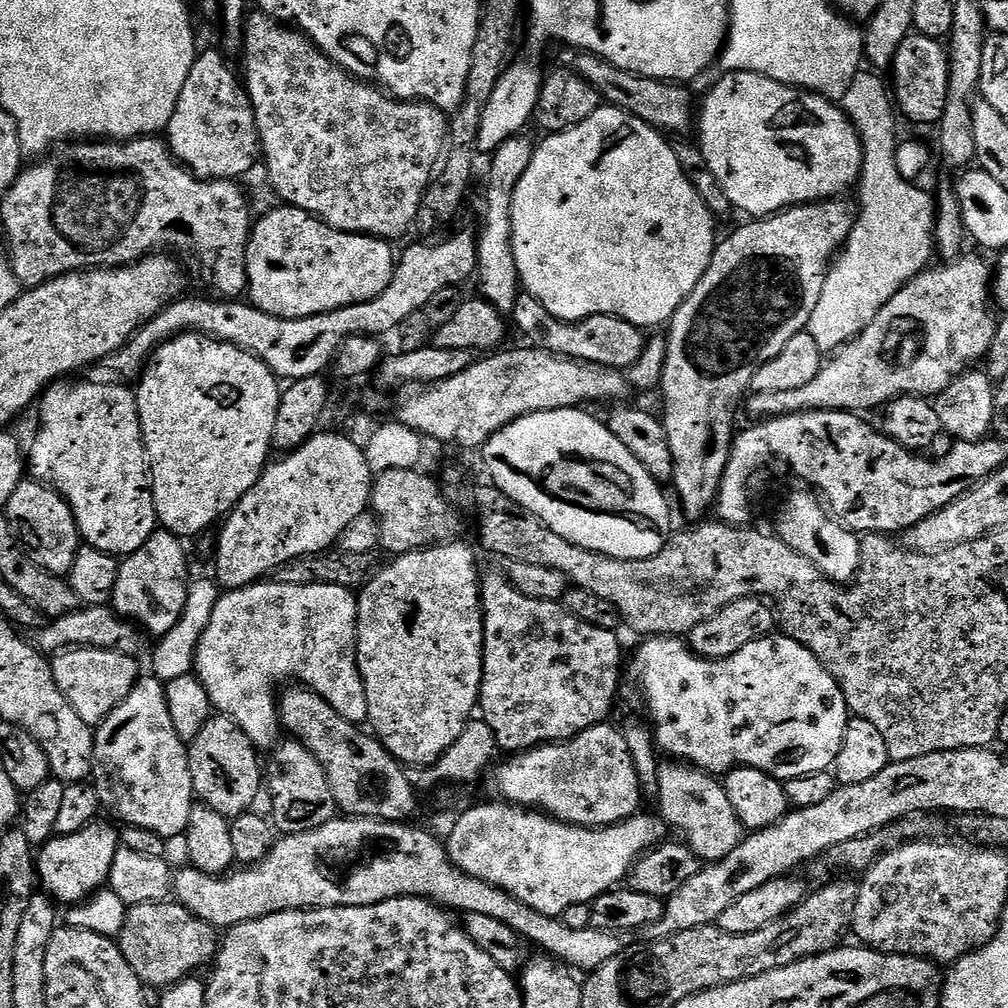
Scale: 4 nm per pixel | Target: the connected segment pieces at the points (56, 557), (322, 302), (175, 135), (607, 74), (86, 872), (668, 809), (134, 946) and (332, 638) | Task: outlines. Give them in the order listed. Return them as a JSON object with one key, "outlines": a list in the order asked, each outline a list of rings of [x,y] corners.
{"outlines":[[[[25,478],[14,490],[6,515],[31,560],[42,570],[52,572],[55,576],[67,577],[70,566],[74,566],[74,558],[82,547],[82,541],[74,510],[70,510],[63,496],[39,480]]],[[[279,207],[253,223],[252,237],[244,253],[244,266],[248,270],[246,296],[255,308],[287,320],[310,318],[342,306],[354,306],[370,298],[378,298],[382,290],[390,286],[392,271],[398,260],[395,255],[392,257],[393,245],[389,241],[381,240],[379,236],[361,236],[359,232],[332,228],[301,208]]],[[[201,51],[186,78],[186,86],[178,96],[178,106],[166,129],[166,143],[173,156],[200,180],[236,180],[244,176],[262,160],[258,122],[254,118],[254,106],[248,97],[247,87],[238,72],[231,68],[229,57],[223,51]]],[[[580,52],[577,57],[574,71],[583,80],[590,82],[590,86],[594,86],[594,90],[598,90],[611,107],[632,113],[639,120],[643,120],[644,123],[664,134],[684,132],[691,120],[693,123],[694,104],[692,108],[692,96],[684,89],[687,87],[683,83],[651,80],[645,76],[636,76],[633,72],[623,72],[609,60],[603,60],[601,56],[593,56],[591,52]]],[[[97,820],[76,834],[53,837],[39,849],[36,858],[37,875],[45,893],[65,906],[84,902],[107,883],[119,847],[119,831],[103,820]]],[[[664,762],[658,770],[658,815],[665,825],[670,826],[676,832],[681,832],[683,843],[694,850],[704,862],[719,862],[743,843],[746,829],[744,823],[734,814],[734,806],[730,806],[730,798],[726,798],[726,790],[723,783],[713,773],[704,772],[687,762]]],[[[134,904],[127,909],[118,943],[126,962],[130,962],[130,970],[138,974],[141,982],[149,989],[163,990],[199,973],[196,972],[199,968],[207,969],[215,961],[218,932],[211,924],[202,922],[202,918],[190,914],[190,910],[181,904]]],[[[257,582],[249,588],[234,588],[225,591],[221,595],[218,606],[214,606],[214,614],[210,614],[210,626],[206,626],[206,634],[202,634],[194,653],[194,674],[202,682],[202,686],[206,686],[206,694],[210,694],[213,709],[221,716],[229,716],[246,734],[246,738],[250,738],[250,742],[257,750],[275,749],[281,739],[282,725],[278,707],[278,689],[289,682],[299,682],[301,685],[314,689],[318,695],[326,698],[326,702],[330,702],[330,706],[334,706],[334,710],[338,710],[338,714],[342,714],[342,718],[346,718],[351,724],[363,725],[368,719],[368,707],[366,706],[366,686],[362,682],[356,661],[356,601],[357,597],[353,589],[325,584],[286,586],[275,582]]]]}

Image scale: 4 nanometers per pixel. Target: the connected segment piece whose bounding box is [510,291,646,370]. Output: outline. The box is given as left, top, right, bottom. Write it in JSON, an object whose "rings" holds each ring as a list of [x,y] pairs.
{"rings":[[[521,291],[510,313],[511,323],[525,336],[527,343],[560,357],[561,360],[576,360],[579,364],[597,364],[603,368],[627,370],[642,358],[646,343],[645,329],[634,326],[617,316],[591,316],[585,320],[554,318],[538,298]]]}

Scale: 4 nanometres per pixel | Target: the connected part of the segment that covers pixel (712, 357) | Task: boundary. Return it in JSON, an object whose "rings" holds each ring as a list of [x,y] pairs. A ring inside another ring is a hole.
{"rings":[[[848,198],[798,204],[772,216],[749,219],[744,222],[748,224],[734,229],[725,240],[723,237],[717,243],[710,266],[706,266],[706,274],[702,274],[698,286],[694,286],[682,306],[678,306],[667,325],[666,366],[662,370],[658,392],[664,395],[662,419],[670,442],[670,454],[674,454],[674,474],[670,484],[676,487],[680,508],[692,519],[689,521],[703,521],[707,517],[704,515],[716,507],[732,453],[732,423],[736,420],[736,407],[739,404],[741,407],[751,389],[754,374],[766,366],[770,358],[777,356],[794,334],[807,329],[810,314],[814,314],[814,306],[818,306],[818,298],[822,298],[822,286],[829,267],[838,249],[850,238],[850,230],[856,221],[857,205],[844,199]]]}

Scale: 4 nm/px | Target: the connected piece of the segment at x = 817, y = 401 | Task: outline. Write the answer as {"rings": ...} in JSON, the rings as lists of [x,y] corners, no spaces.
{"rings":[[[968,255],[941,263],[941,268],[929,267],[909,284],[902,286],[902,290],[898,290],[898,294],[894,294],[894,298],[890,298],[882,310],[878,310],[874,322],[870,322],[866,330],[849,340],[831,358],[825,359],[818,374],[808,385],[794,390],[777,390],[771,394],[752,392],[746,400],[749,414],[752,418],[789,416],[799,412],[868,414],[864,412],[871,408],[883,409],[900,396],[939,396],[946,386],[950,386],[950,382],[987,357],[990,342],[996,333],[997,317],[992,316],[994,308],[990,303],[993,269],[982,257]]]}

